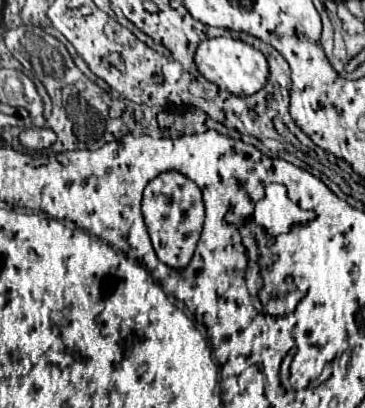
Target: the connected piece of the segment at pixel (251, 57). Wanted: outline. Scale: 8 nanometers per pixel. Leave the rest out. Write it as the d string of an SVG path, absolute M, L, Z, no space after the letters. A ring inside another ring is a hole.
M214 37L214 39L202 41L196 49L196 65L198 65L198 71L208 81L216 83L220 89L226 89L238 97L254 95L268 81L266 57L252 45L234 37Z

